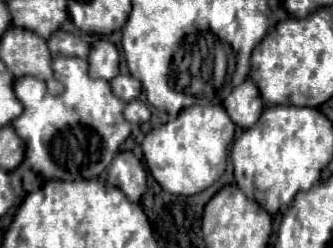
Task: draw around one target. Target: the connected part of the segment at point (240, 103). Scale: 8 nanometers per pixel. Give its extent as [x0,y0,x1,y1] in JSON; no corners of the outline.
[223,79,263,129]

